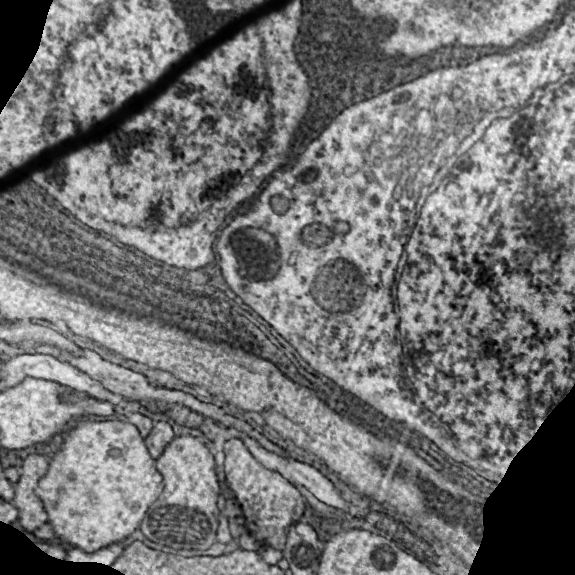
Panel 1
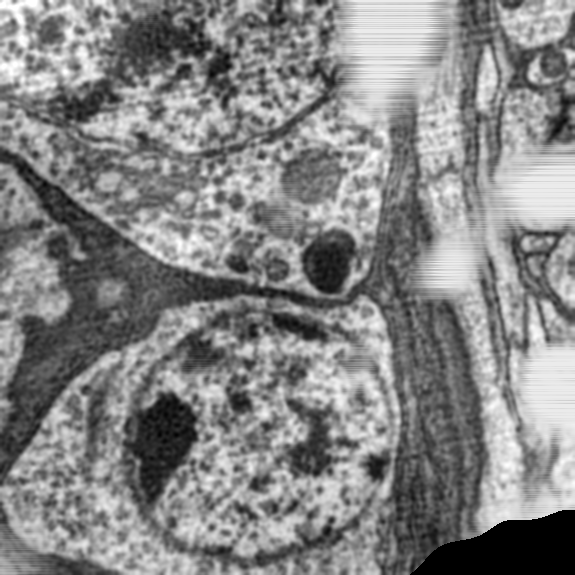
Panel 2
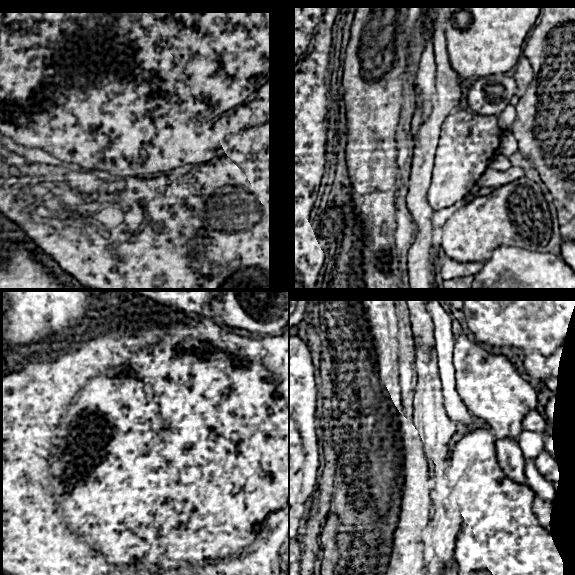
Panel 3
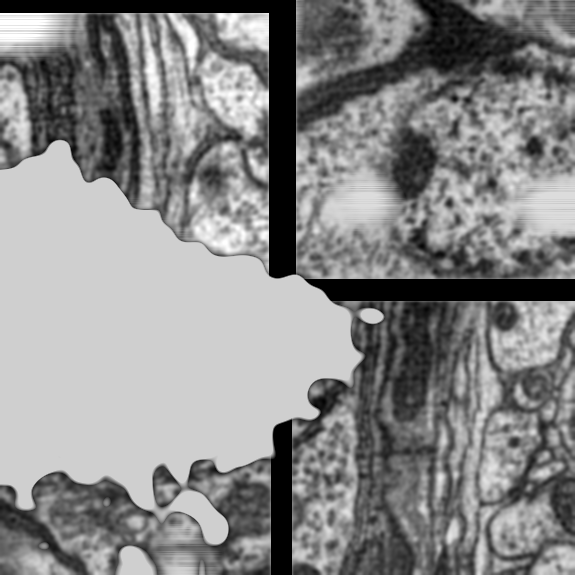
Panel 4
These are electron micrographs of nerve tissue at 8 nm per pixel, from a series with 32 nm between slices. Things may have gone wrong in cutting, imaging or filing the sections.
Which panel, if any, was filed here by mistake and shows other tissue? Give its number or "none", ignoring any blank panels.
none

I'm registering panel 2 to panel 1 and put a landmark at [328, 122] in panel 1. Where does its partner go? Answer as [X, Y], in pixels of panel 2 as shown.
[183, 272]

